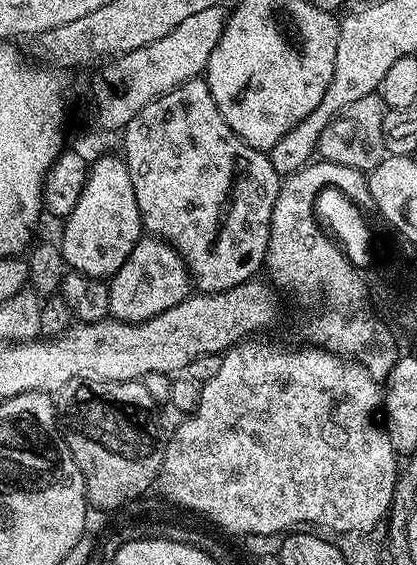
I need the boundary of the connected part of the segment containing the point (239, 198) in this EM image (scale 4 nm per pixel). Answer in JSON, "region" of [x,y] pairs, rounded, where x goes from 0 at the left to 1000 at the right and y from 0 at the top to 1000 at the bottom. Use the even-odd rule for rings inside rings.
{"region":[[[489,136],[460,138],[436,152],[420,154],[410,163],[384,166],[362,177],[329,204],[302,219],[295,232],[300,242],[300,267],[295,278],[305,297],[314,304],[314,329],[324,333],[324,358],[333,361],[341,402],[360,416],[374,418],[388,428],[403,428],[417,442],[432,450],[453,476],[453,490],[468,501],[470,512],[484,520],[523,520],[537,513],[564,510],[573,503],[600,497],[619,476],[633,473],[645,419],[650,418],[650,375],[659,368],[659,354],[674,338],[676,310],[659,304],[643,271],[633,265],[614,265],[590,255],[564,232],[535,212],[516,177],[506,170],[506,156]]]}

